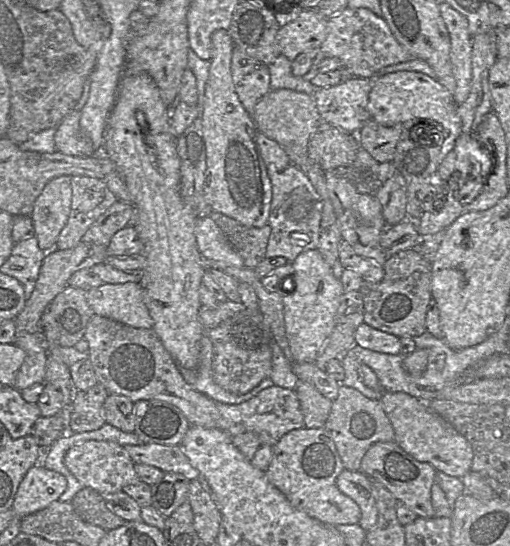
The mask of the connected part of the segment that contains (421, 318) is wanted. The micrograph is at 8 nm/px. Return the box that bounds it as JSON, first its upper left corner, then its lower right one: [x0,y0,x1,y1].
[359,248,431,338]

